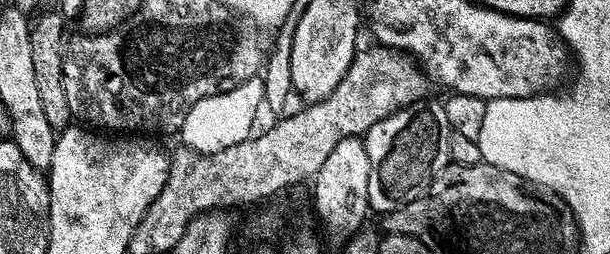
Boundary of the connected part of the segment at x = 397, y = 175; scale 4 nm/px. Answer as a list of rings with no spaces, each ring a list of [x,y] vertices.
[[[433,101],[411,104],[387,116],[387,120],[379,120],[379,124],[364,135],[367,160],[371,160],[370,211],[377,213],[378,210],[381,216],[393,214],[399,208],[419,200],[454,161],[455,135],[449,127],[445,102]]]

